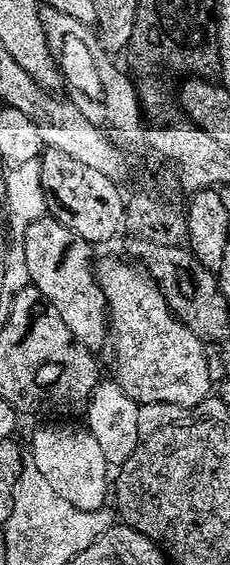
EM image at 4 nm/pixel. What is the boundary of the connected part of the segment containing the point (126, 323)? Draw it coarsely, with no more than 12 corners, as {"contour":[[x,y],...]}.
{"contour":[[101,258],[112,381],[141,406],[211,394],[206,343],[144,269]]}

